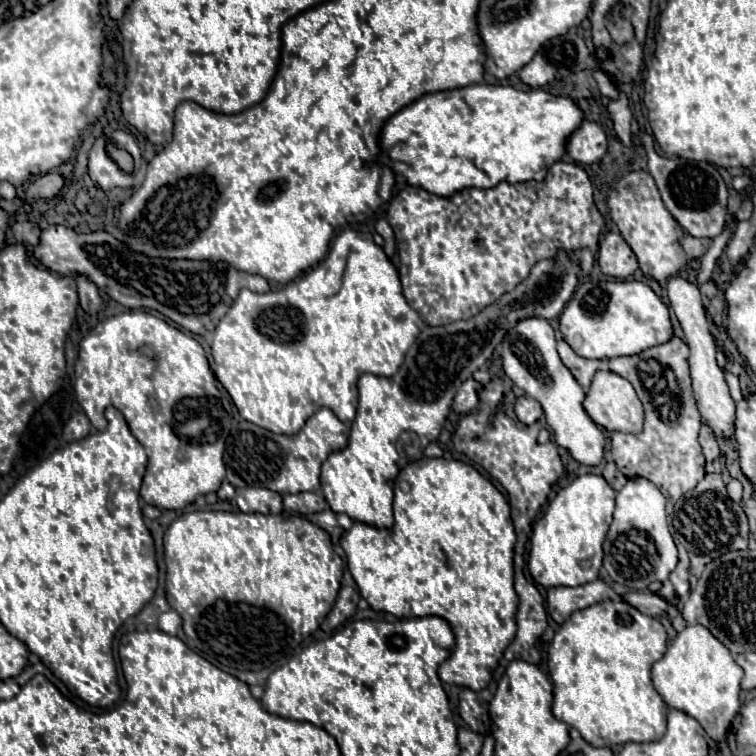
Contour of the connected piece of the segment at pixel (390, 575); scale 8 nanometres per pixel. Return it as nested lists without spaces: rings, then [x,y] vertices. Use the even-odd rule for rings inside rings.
[[[422,458],[422,460],[412,462],[406,468],[402,468],[398,478],[394,480],[394,526],[392,526],[392,530],[372,528],[372,526],[354,522],[352,528],[346,530],[340,538],[340,546],[346,552],[348,570],[350,570],[356,586],[358,586],[360,596],[370,604],[372,610],[388,612],[388,614],[394,614],[396,618],[414,618],[414,616],[430,616],[432,614],[432,616],[444,618],[452,626],[452,632],[456,636],[456,646],[452,650],[452,656],[442,662],[442,668],[438,668],[438,676],[440,676],[442,682],[472,688],[472,690],[486,688],[486,684],[492,678],[492,670],[496,668],[496,664],[502,658],[506,646],[512,642],[512,638],[516,634],[514,616],[516,616],[518,596],[514,592],[514,568],[512,568],[514,542],[516,542],[516,534],[514,534],[514,526],[512,526],[512,520],[510,520],[510,506],[508,506],[506,498],[472,464],[466,464],[466,462],[460,462],[460,460],[444,460],[444,458]]]

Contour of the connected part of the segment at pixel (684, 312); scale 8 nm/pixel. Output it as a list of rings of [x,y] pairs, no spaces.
[[[676,274],[672,278],[668,278],[668,298],[670,298],[670,306],[684,330],[686,336],[686,344],[690,348],[690,376],[692,376],[692,388],[694,388],[694,398],[698,402],[698,410],[702,414],[702,420],[706,424],[710,424],[712,432],[716,438],[724,440],[726,444],[730,444],[730,440],[734,438],[734,420],[736,420],[736,404],[728,394],[728,386],[724,380],[724,372],[718,368],[716,364],[716,344],[710,332],[710,324],[708,324],[708,316],[698,292],[698,286],[694,282],[690,282],[688,278]]]

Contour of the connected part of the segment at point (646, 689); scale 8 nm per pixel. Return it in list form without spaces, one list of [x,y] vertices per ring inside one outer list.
[[[612,600],[598,602],[574,612],[554,634],[548,648],[548,668],[554,684],[552,714],[576,728],[588,744],[614,746],[626,742],[654,742],[666,732],[666,704],[652,686],[650,668],[666,652],[666,630],[660,620],[644,616],[636,610],[632,626],[620,626]]]

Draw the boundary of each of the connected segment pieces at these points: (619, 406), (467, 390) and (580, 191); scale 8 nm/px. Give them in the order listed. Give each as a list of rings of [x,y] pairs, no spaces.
[[[598,370],[588,392],[584,398],[584,410],[586,414],[602,428],[606,428],[608,432],[618,430],[618,432],[640,432],[642,424],[644,424],[644,414],[642,414],[642,404],[632,388],[632,384],[628,380],[624,380],[622,376],[618,376],[616,372],[610,370]]]
[[[468,378],[458,389],[454,402],[452,402],[452,410],[458,414],[466,414],[472,412],[479,403],[479,396],[476,394],[476,382],[472,378]]]
[[[568,160],[554,162],[542,182],[502,182],[490,190],[468,188],[450,198],[406,186],[392,198],[386,220],[392,226],[398,244],[398,270],[404,298],[428,326],[446,326],[450,322],[470,320],[470,316],[494,304],[498,296],[514,290],[538,260],[558,256],[558,250],[566,250],[578,264],[580,278],[588,276],[598,252],[600,230],[604,226],[604,216],[594,204],[592,182],[586,170]]]

